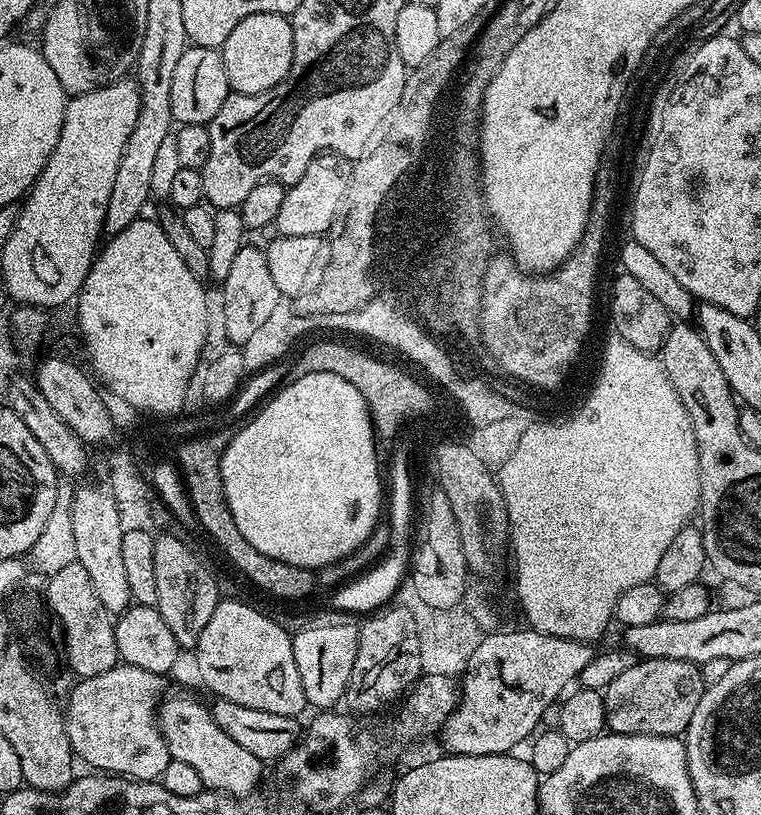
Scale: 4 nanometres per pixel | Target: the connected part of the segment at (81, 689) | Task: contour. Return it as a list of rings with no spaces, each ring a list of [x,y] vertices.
[[[123,662],[106,670],[106,674],[77,679],[68,696],[68,708],[66,704],[66,723],[73,757],[80,759],[81,756],[92,767],[89,769],[100,774],[122,776],[129,780],[159,781],[162,770],[166,770],[168,763],[173,760],[160,732],[158,719],[158,709],[165,695],[164,682],[164,676],[150,674],[150,670],[138,670],[138,666]]]

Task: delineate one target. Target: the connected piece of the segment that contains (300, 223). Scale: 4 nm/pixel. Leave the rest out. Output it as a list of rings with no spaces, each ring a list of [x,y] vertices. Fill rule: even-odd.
[[[322,152],[314,157],[306,174],[298,182],[287,185],[282,198],[282,210],[278,210],[278,230],[282,236],[310,236],[319,238],[327,233],[337,220],[346,198],[346,186],[350,182],[352,165],[338,152]]]

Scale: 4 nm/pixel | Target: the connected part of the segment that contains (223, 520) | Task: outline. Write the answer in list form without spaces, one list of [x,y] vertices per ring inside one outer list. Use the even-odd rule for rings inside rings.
[[[212,432],[209,436],[185,439],[180,449],[176,452],[175,463],[179,473],[183,477],[184,489],[188,494],[188,500],[192,504],[192,513],[195,523],[204,527],[204,532],[224,551],[224,556],[245,576],[248,584],[253,589],[260,589],[262,574],[256,574],[256,555],[259,551],[242,538],[242,530],[234,522],[234,514],[230,514],[230,506],[226,502],[226,494],[222,486],[222,454],[226,450],[230,439],[229,433]]]

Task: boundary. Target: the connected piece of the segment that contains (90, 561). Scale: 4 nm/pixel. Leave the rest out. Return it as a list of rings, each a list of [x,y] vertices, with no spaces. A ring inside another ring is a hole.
[[[101,482],[77,487],[72,494],[72,513],[76,563],[86,569],[86,575],[90,577],[102,606],[106,606],[106,610],[113,614],[125,612],[134,603],[122,563],[122,538],[125,530],[118,518],[117,503],[114,502],[114,494],[108,484]]]

